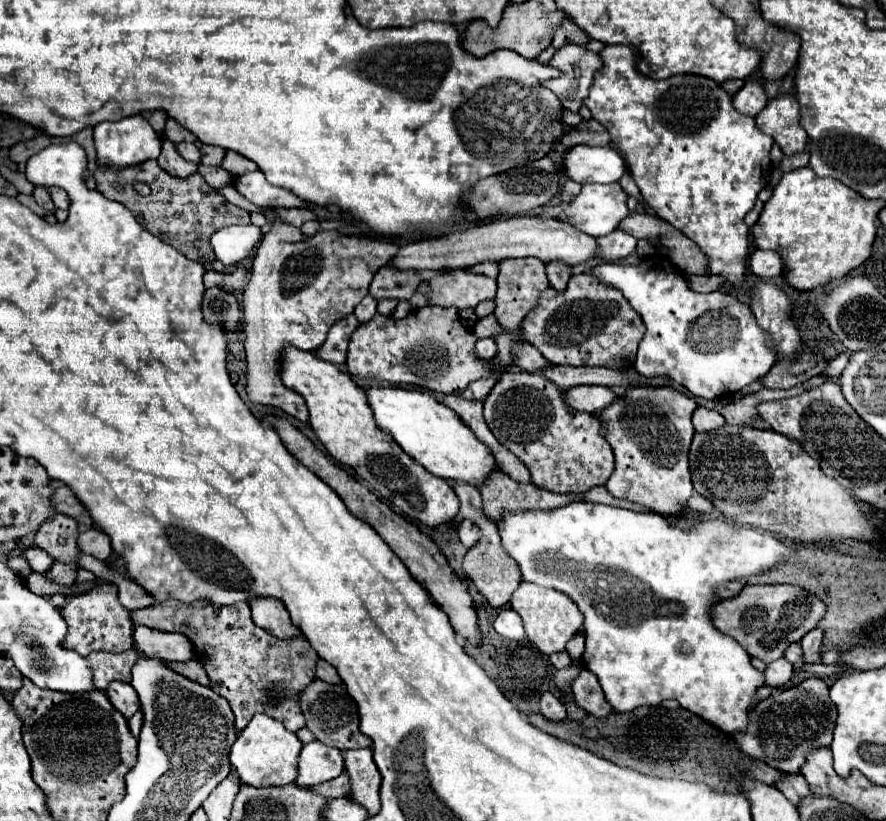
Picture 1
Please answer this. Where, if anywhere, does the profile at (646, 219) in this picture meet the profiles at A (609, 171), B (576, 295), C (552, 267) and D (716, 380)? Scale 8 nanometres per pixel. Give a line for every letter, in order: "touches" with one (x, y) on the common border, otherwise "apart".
A: apart
B: apart
C: apart
D: touches (672, 263)

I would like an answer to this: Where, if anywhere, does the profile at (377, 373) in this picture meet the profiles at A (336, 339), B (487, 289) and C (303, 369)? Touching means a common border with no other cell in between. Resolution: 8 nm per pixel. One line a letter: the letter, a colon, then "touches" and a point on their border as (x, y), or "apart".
A: touches (348, 344)
B: touches (445, 306)
C: touches (348, 374)

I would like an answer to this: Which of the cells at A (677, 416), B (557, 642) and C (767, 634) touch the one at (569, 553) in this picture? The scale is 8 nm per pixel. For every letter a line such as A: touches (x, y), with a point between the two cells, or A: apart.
A: touches (661, 515)
B: touches (559, 592)
C: touches (726, 634)

